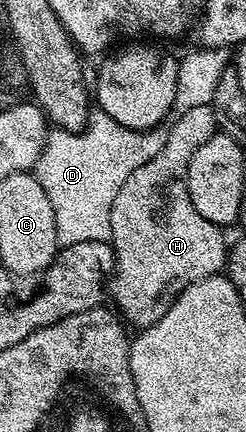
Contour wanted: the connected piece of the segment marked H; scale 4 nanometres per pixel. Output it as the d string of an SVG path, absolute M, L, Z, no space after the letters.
M210 106L196 107L180 112L176 118L173 127L168 128L169 136L163 149L159 149L159 153L155 153L155 157L151 157L147 165L139 165L139 169L135 169L135 173L131 173L127 181L123 181L123 189L115 193L115 201L111 205L111 242L117 262L117 269L111 280L111 299L117 302L116 310L126 320L129 318L137 329L152 327L158 323L167 313L167 309L171 309L173 300L186 287L211 279L224 272L227 267L226 232L207 221L207 217L201 216L195 210L195 205L191 205L185 180L191 157L195 157L195 149L199 149L199 145L211 141L211 137L218 134L213 110Z

